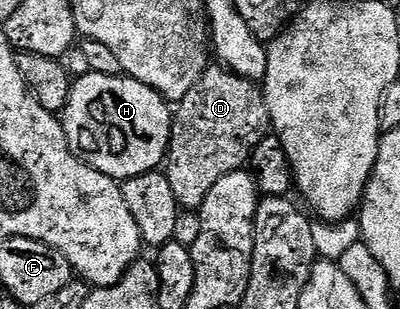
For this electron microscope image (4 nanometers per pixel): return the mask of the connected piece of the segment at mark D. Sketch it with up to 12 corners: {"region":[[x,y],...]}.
{"region":[[208,65],[179,99],[165,173],[180,207],[246,167],[262,85]]}

